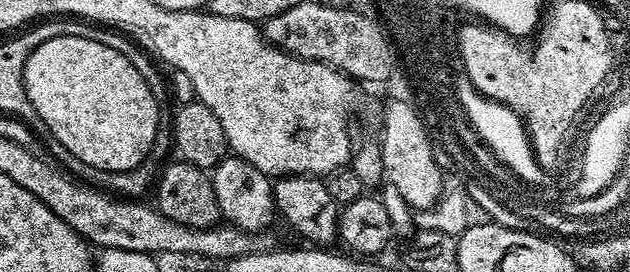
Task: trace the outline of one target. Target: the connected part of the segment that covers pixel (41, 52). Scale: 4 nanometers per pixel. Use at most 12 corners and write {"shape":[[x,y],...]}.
{"shape":[[106,41],[41,43],[25,91],[82,163],[138,169],[160,102]]}

